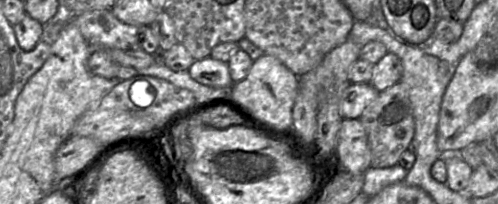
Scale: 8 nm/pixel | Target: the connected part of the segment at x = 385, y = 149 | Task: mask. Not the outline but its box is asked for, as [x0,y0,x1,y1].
[362,82,415,168]

